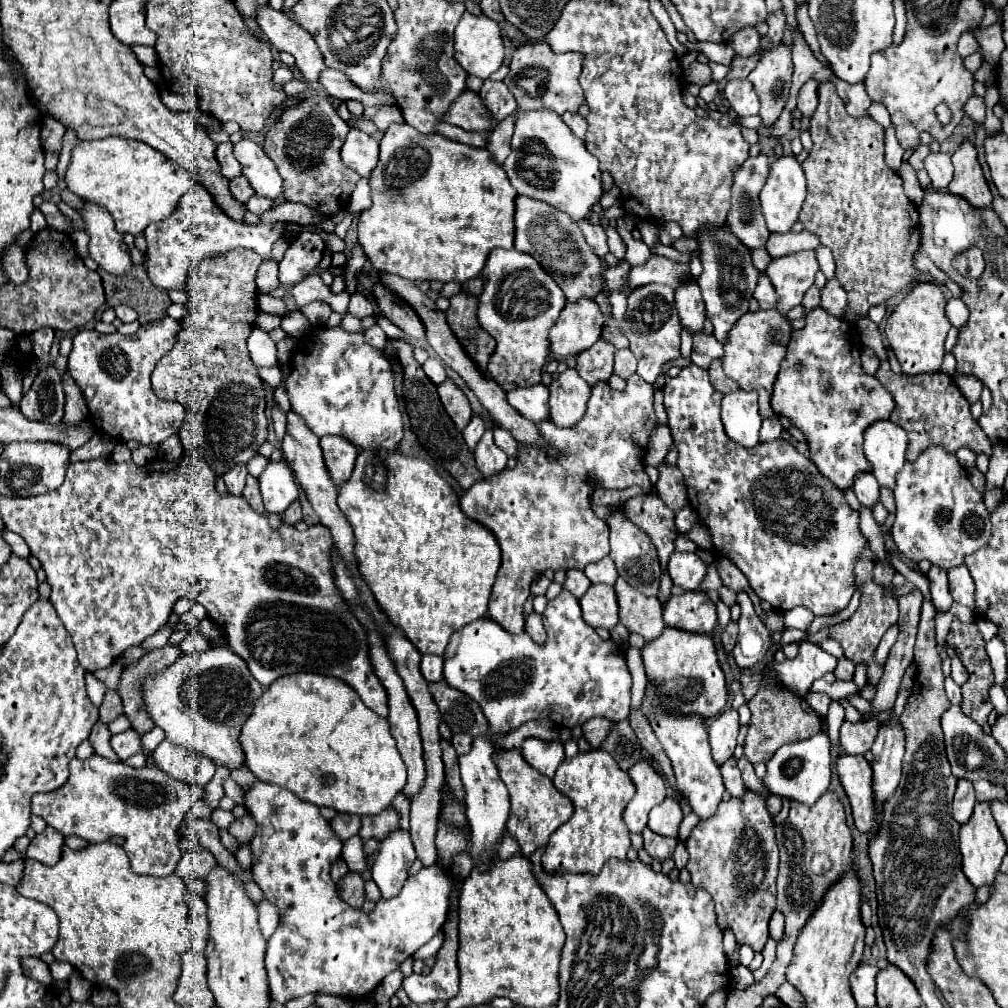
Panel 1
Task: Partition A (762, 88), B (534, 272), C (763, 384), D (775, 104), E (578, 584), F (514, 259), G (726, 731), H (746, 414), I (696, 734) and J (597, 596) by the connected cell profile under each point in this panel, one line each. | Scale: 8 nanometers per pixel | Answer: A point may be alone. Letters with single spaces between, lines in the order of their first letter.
A D
B F
C
E
G
H
I
J

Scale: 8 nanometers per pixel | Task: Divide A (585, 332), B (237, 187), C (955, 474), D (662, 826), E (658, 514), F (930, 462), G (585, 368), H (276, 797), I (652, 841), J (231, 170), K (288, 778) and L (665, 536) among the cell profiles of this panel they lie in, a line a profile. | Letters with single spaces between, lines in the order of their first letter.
A
B
C F
D
E L
G
H
I
J
K

